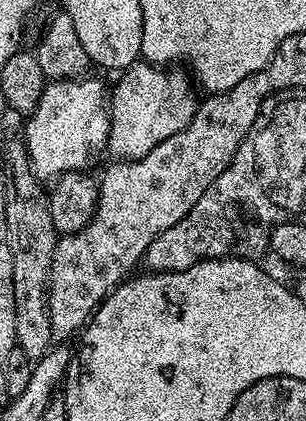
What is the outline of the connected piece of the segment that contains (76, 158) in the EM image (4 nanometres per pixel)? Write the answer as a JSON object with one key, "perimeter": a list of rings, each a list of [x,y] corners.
{"perimeter":[[[89,79],[48,83],[41,94],[41,102],[26,117],[27,129],[21,136],[36,173],[55,178],[64,172],[78,172],[88,167],[86,164],[91,160],[91,148],[106,149],[111,129],[109,92],[106,87],[103,89],[101,81]]]}

